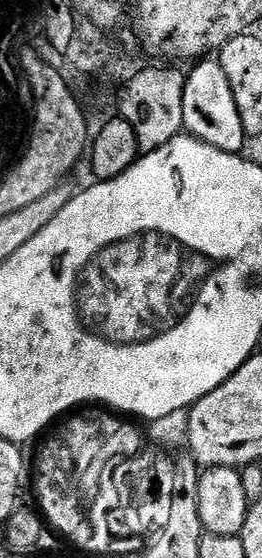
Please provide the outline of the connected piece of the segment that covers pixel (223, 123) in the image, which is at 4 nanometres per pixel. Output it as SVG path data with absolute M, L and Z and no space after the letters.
M214 58L196 62L192 71L186 72L187 84L183 94L183 125L195 138L205 141L222 151L242 152L245 144L241 113L237 113L237 101L233 101L233 89L225 69Z

